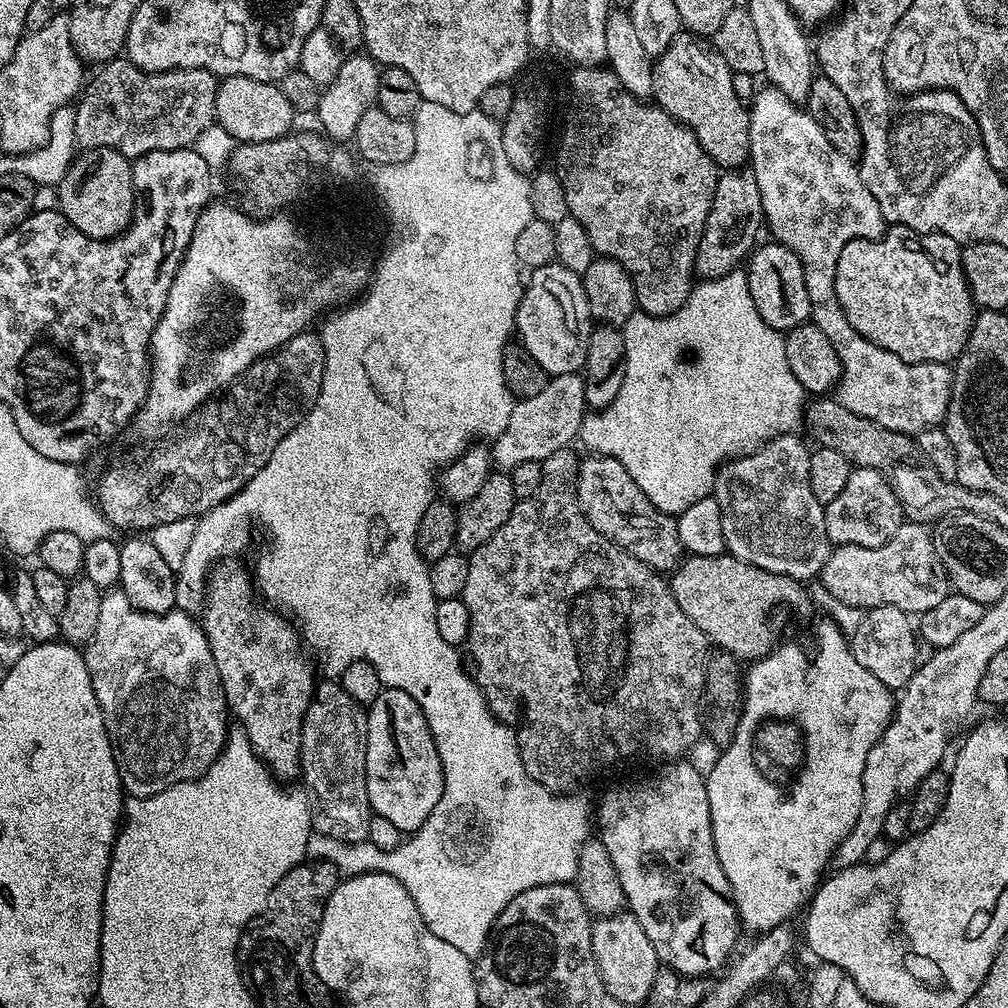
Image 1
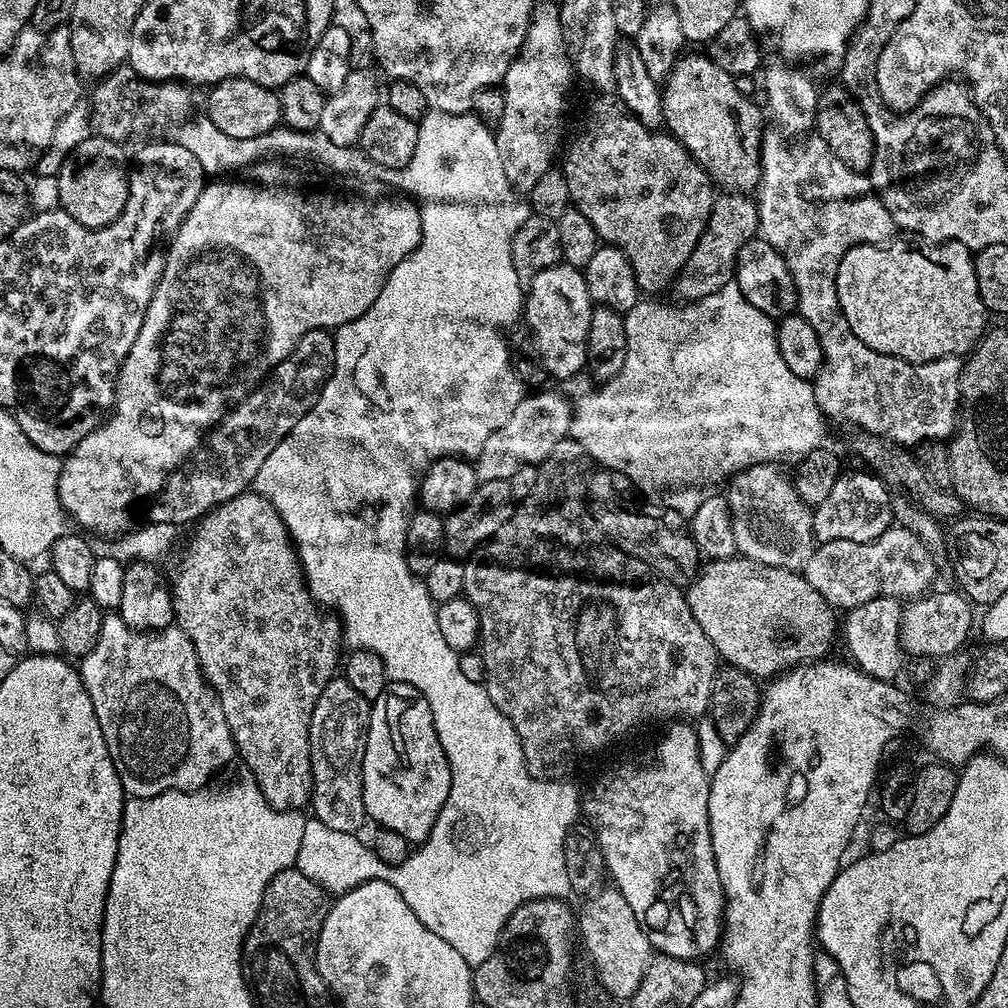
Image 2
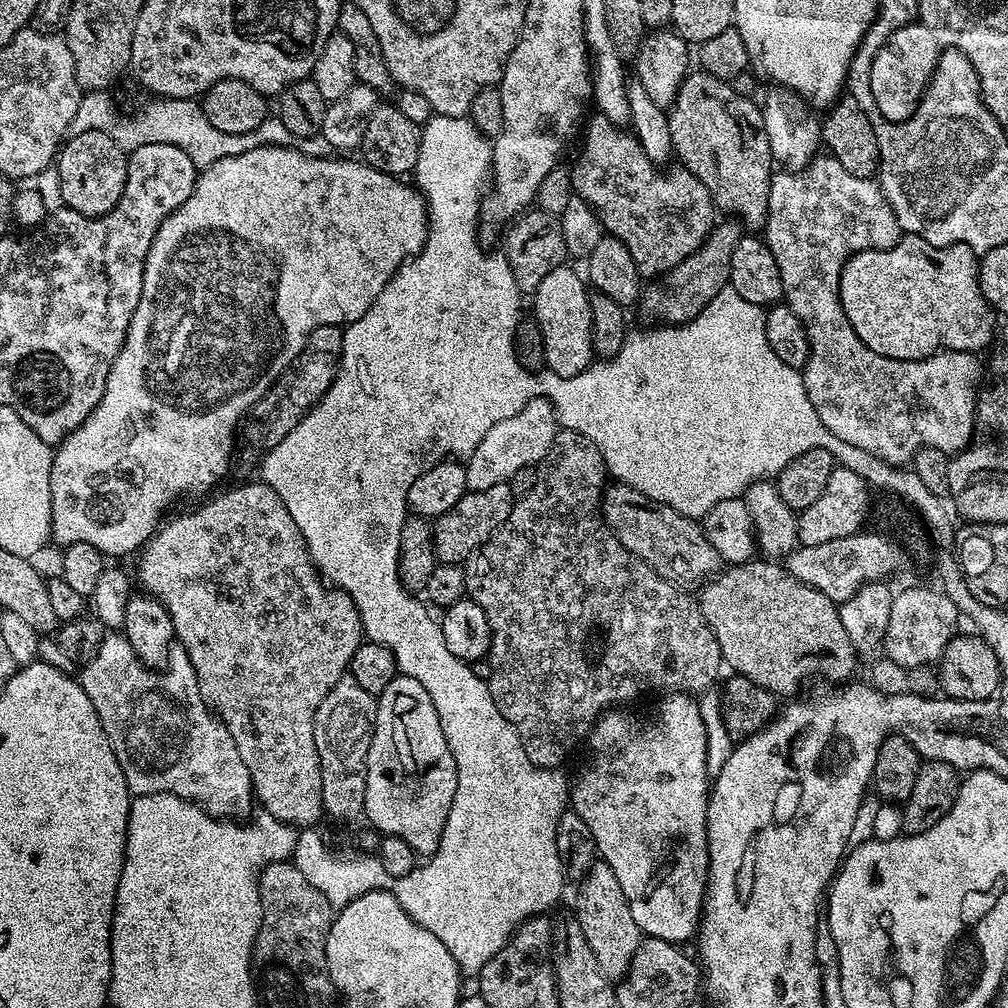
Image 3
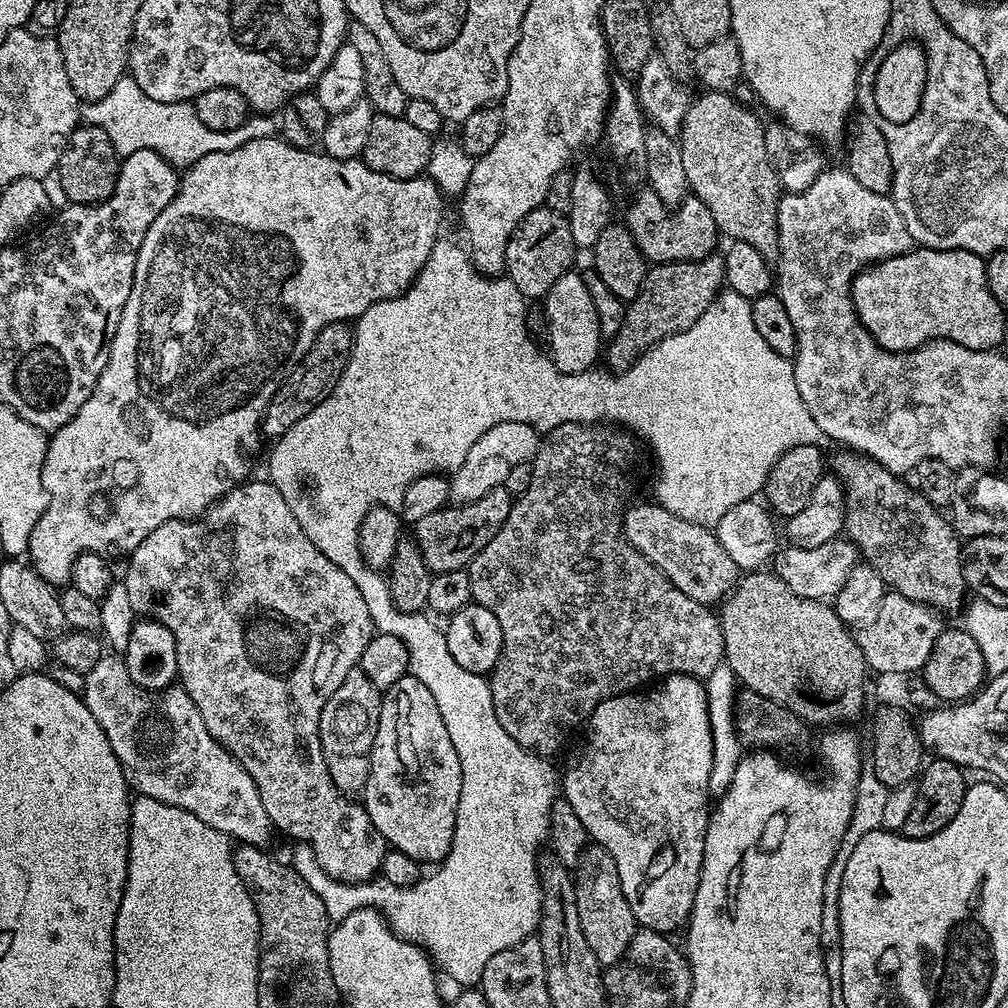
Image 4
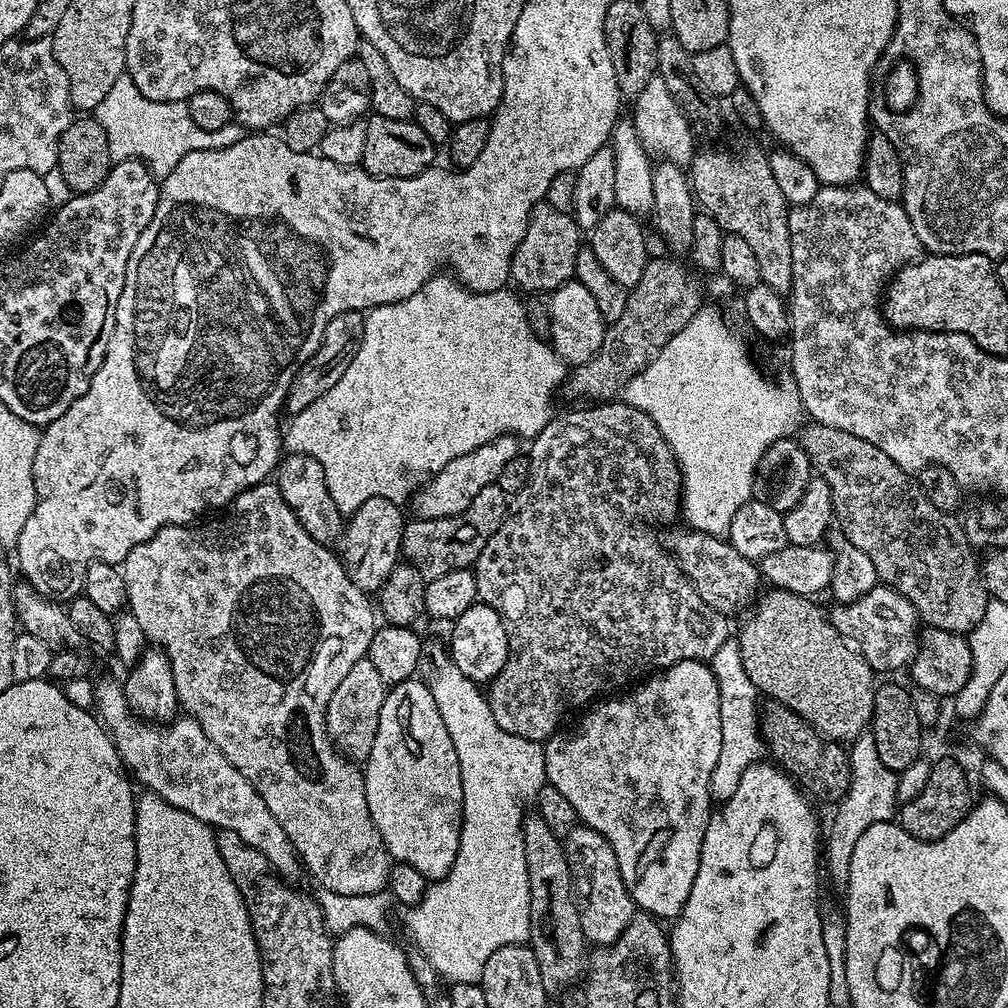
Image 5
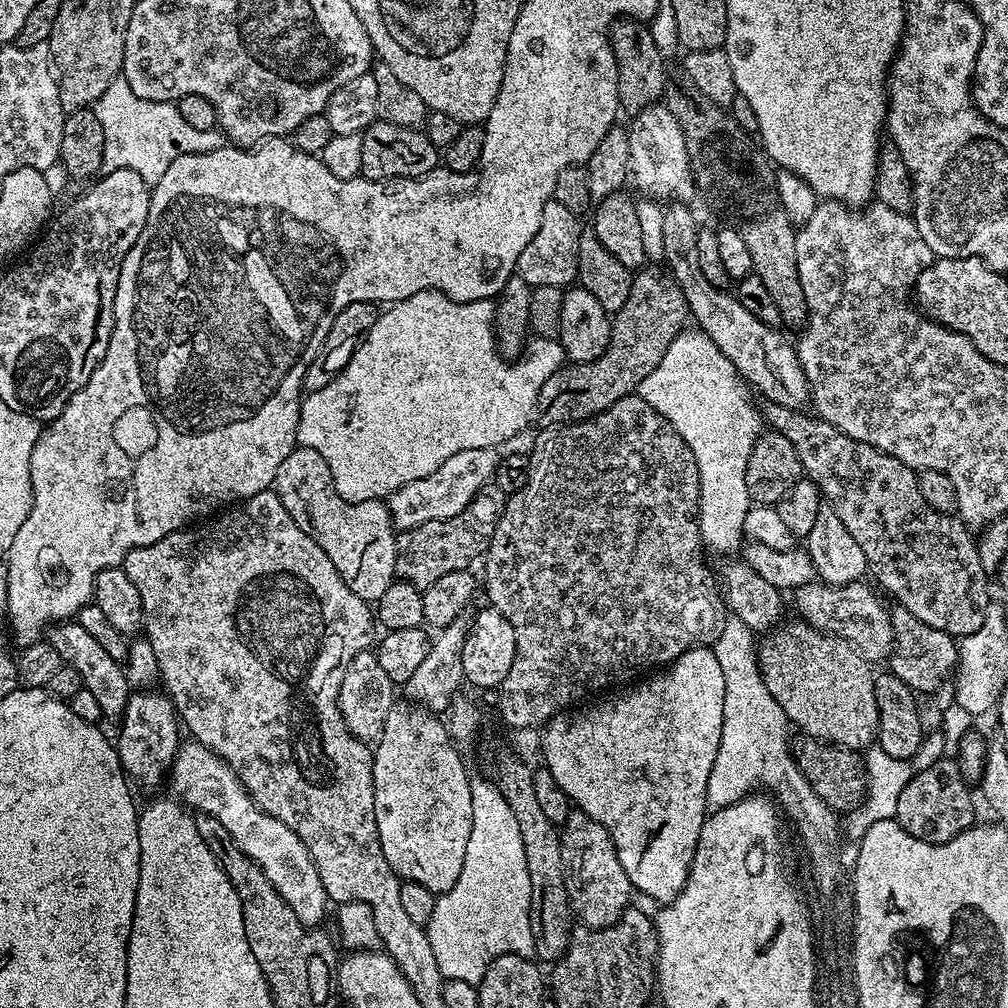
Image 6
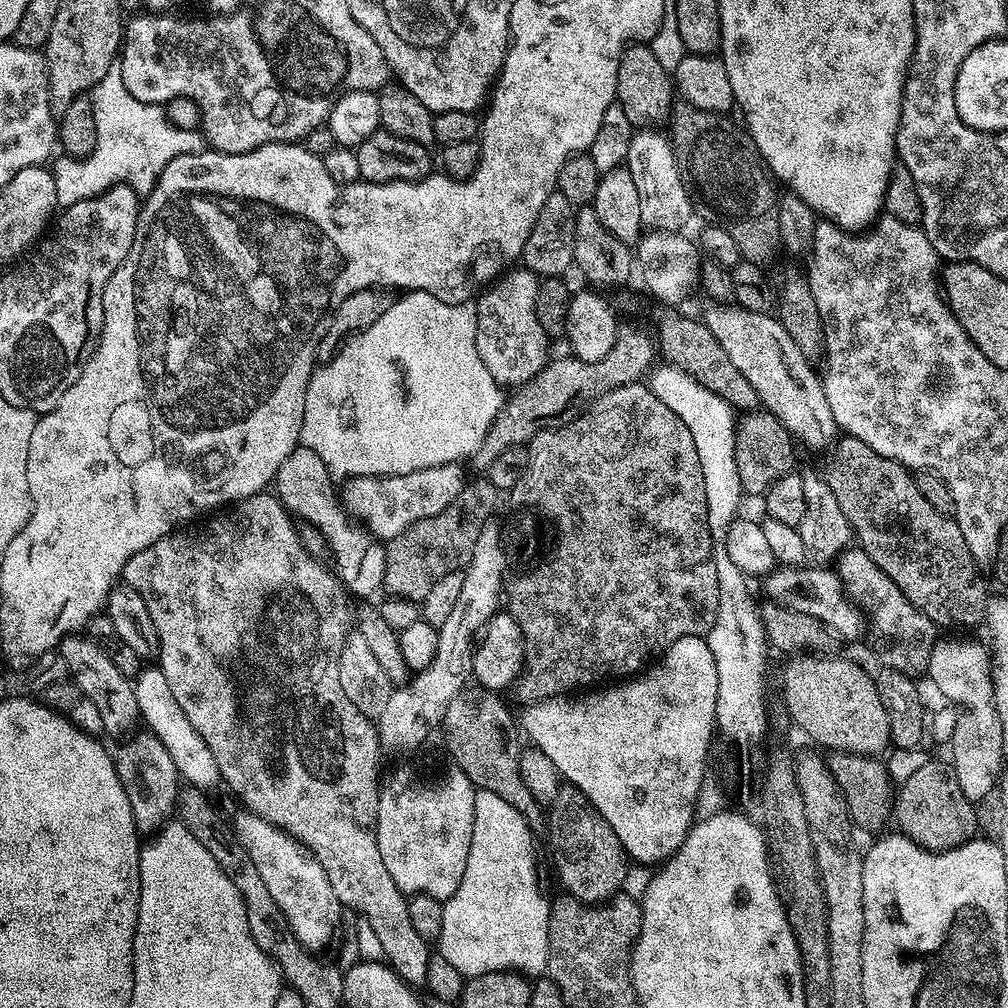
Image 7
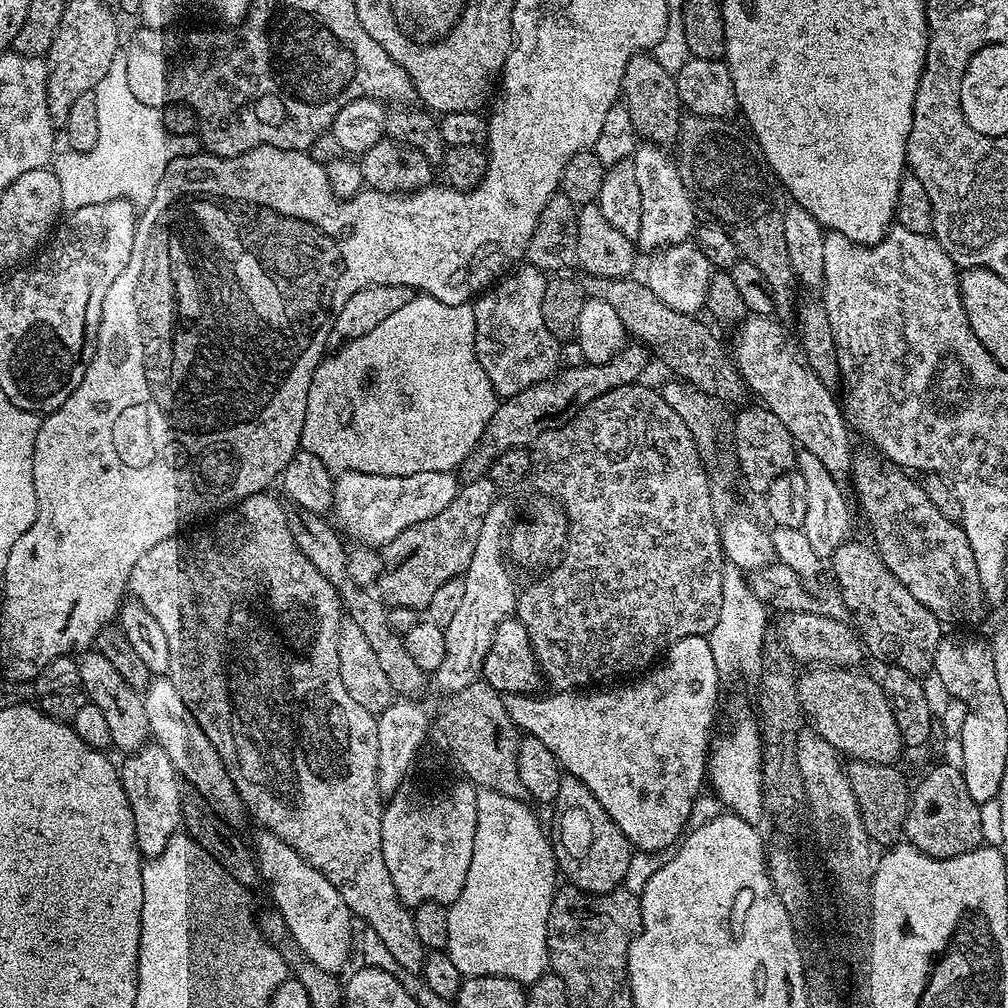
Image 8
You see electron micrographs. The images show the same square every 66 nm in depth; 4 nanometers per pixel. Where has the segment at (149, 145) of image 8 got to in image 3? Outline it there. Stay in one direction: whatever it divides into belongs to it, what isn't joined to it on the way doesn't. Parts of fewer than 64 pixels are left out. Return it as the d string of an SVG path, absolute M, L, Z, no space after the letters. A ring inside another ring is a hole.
M104 90L85 91L80 97L78 114L74 114L74 125L87 126L110 134L126 154L130 154L138 146L169 144L178 146L178 150L186 150L186 154L190 154L190 158L197 166L207 166L222 158L246 154L248 150L254 150L258 146L286 148L294 140L290 130L286 130L286 126L276 114L268 115L262 126L258 126L258 130L250 130L250 134L222 134L222 130L210 126L203 107L192 98L186 100L152 98L145 108L138 109L133 116L120 116L116 120L116 104L108 95L109 93Z

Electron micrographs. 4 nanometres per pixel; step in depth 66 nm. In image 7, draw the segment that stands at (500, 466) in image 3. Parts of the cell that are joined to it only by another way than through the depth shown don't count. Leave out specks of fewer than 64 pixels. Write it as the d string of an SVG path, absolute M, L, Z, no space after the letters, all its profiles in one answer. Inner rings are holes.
M457 462L430 466L426 470L414 470L414 474L401 476L360 476L347 483L346 500L351 511L369 526L372 534L387 542L402 534L402 530L414 522L442 514L442 510L446 510L446 506L450 506L462 494L466 483L464 467L463 463Z

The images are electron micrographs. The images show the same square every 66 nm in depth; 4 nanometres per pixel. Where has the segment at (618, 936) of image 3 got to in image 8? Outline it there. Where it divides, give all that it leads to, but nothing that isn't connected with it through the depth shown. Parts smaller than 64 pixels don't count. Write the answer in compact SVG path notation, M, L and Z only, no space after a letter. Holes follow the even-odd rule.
M564 774L560 777L558 794L554 801L555 808L550 836L557 869L563 875L565 872L572 879L569 881L583 892L599 894L612 892L613 889L621 887L631 864L634 849L626 834L618 830L602 802L594 798L594 794L577 776Z

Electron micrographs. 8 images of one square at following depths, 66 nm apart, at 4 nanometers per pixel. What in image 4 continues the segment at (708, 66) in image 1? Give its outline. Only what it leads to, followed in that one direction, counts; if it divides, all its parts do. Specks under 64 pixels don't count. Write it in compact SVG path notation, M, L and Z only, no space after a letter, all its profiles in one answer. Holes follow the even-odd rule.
M705 91L689 103L686 118L678 133L678 143L682 150L682 166L686 170L686 182L691 195L706 202L706 210L714 214L714 222L721 233L728 235L729 241L750 242L762 258L772 262L779 257L778 250L778 202L782 195L780 179L766 150L765 125L744 104L735 100L735 95L726 92Z

